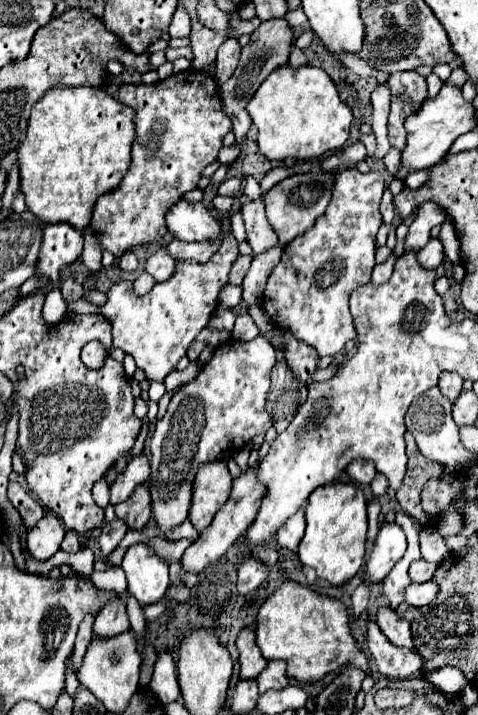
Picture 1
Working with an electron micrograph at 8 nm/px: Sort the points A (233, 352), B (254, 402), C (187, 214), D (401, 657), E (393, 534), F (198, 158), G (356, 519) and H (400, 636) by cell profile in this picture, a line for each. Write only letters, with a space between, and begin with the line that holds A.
A B
C
D
E
F
G
H

